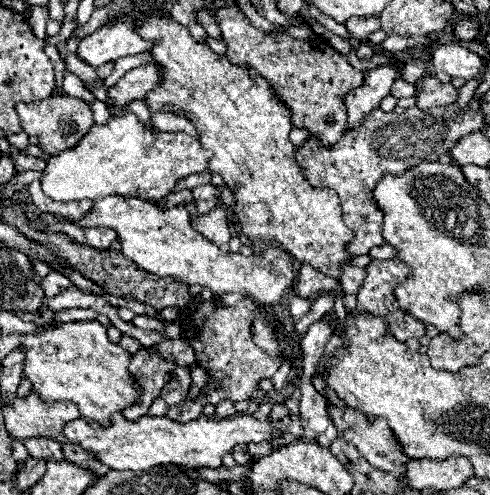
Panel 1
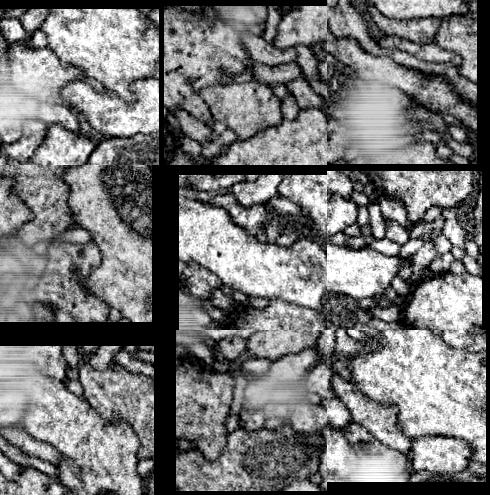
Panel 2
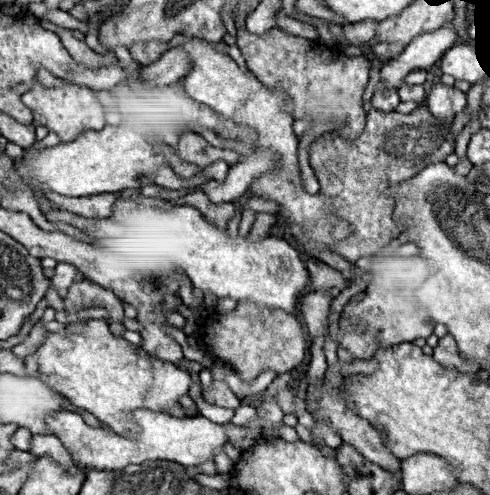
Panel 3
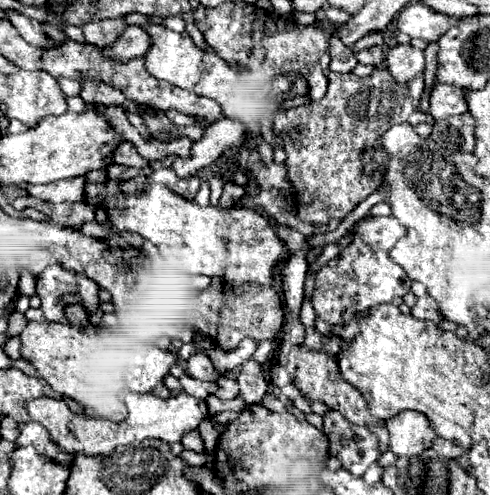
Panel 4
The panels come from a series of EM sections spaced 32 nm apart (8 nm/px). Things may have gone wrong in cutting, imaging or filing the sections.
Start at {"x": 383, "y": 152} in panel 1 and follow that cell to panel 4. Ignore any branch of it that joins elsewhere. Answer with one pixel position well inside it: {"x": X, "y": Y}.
{"x": 333, "y": 138}

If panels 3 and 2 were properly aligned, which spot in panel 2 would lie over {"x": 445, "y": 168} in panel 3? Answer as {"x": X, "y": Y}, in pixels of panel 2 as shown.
{"x": 308, "y": 486}

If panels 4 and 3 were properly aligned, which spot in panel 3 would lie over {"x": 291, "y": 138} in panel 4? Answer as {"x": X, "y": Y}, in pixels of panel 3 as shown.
{"x": 327, "y": 170}

